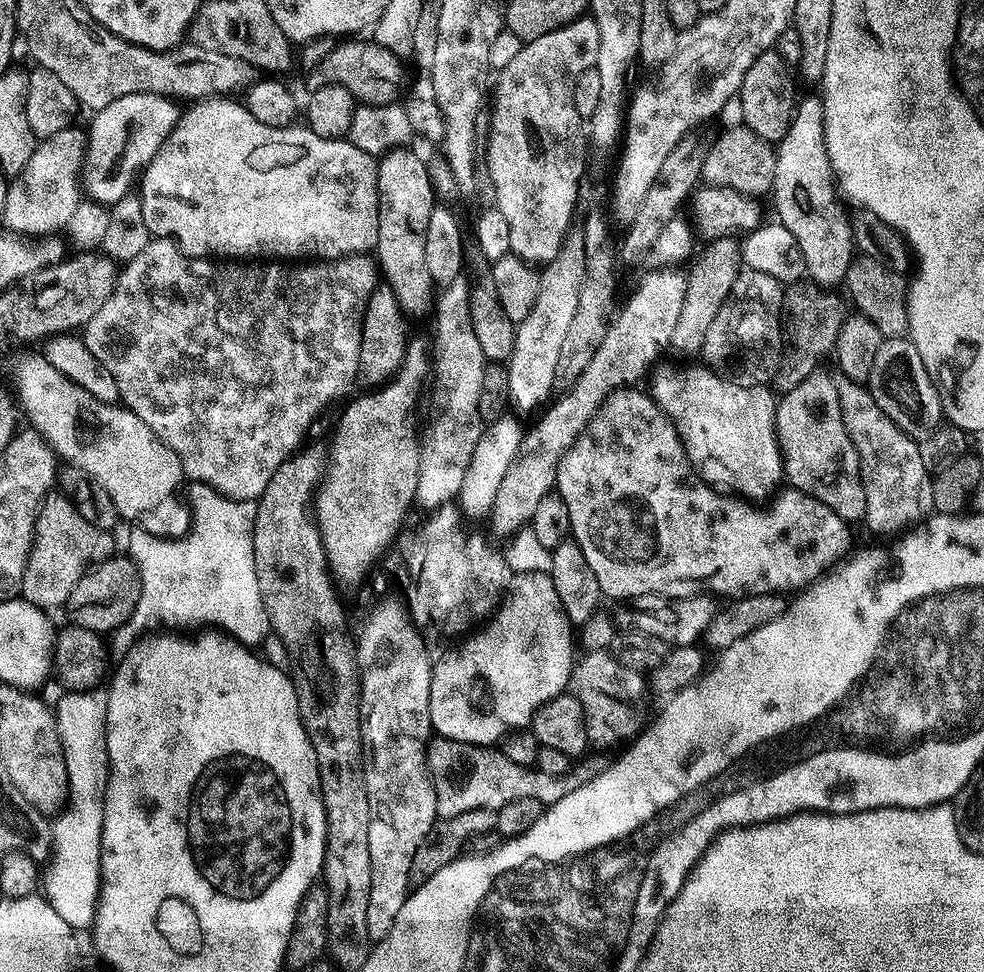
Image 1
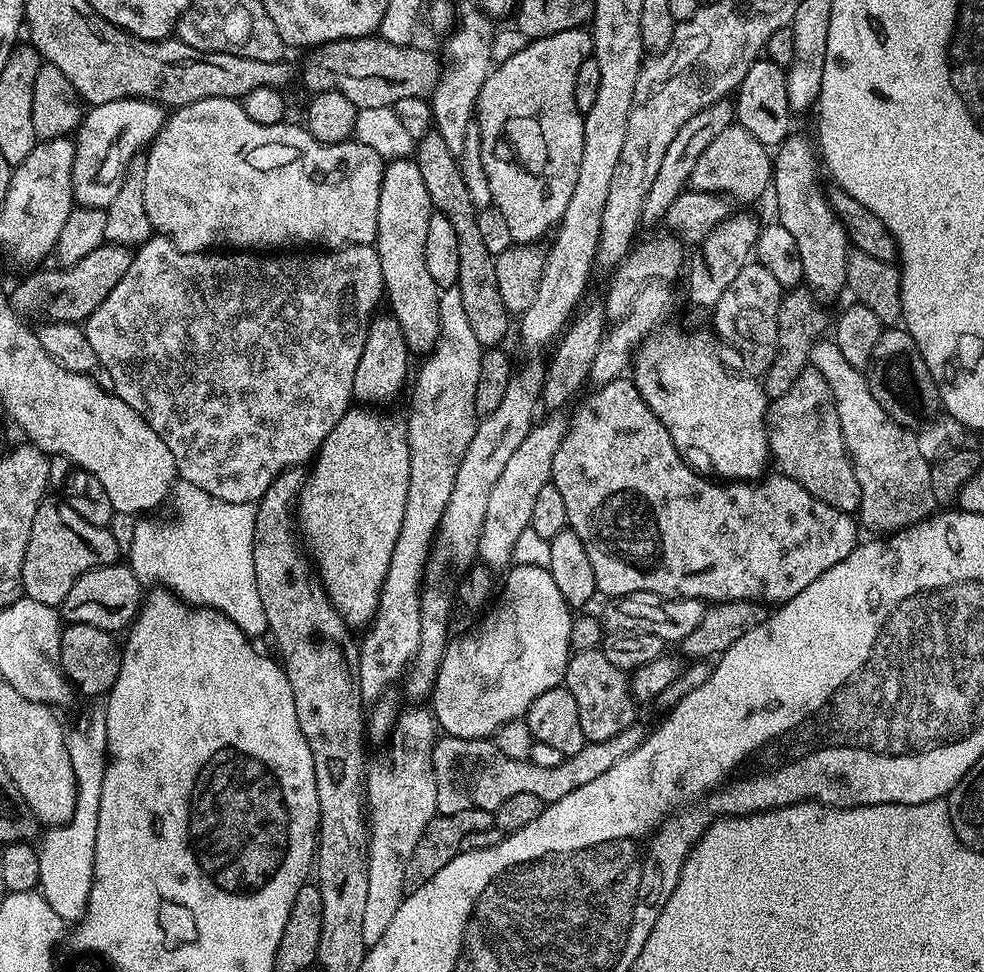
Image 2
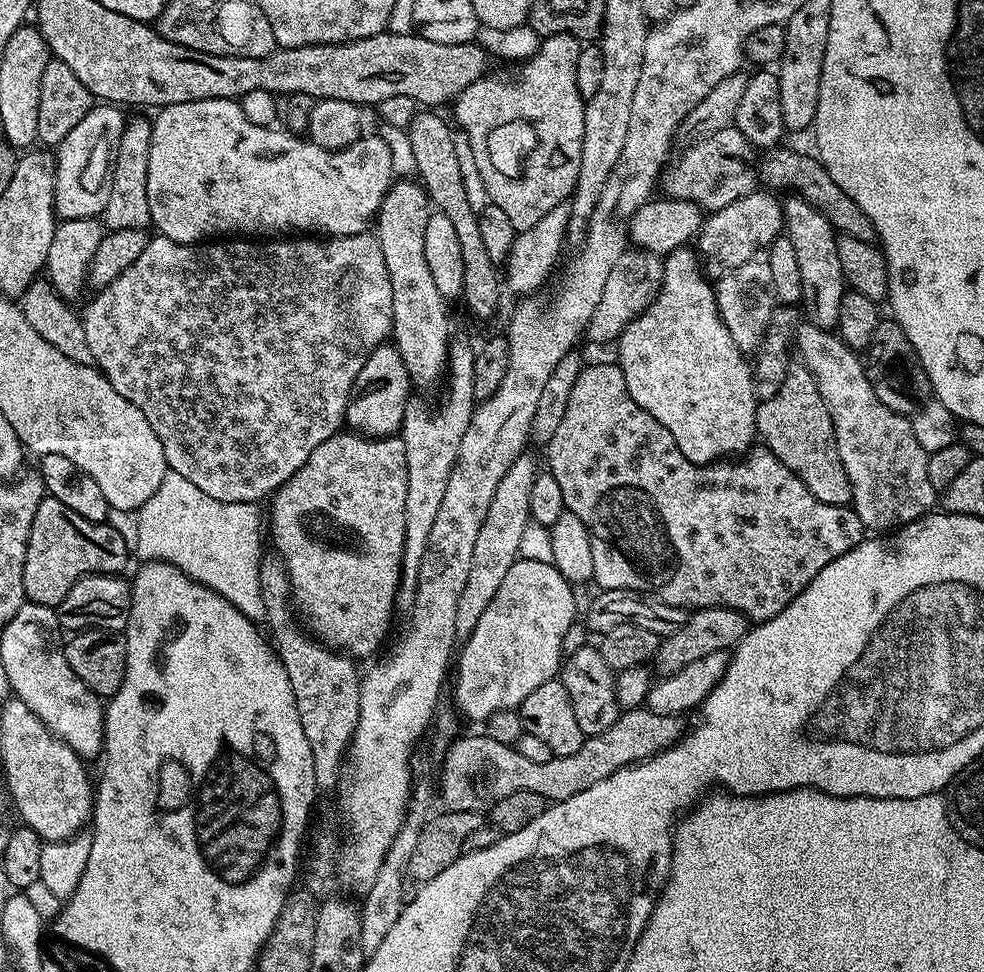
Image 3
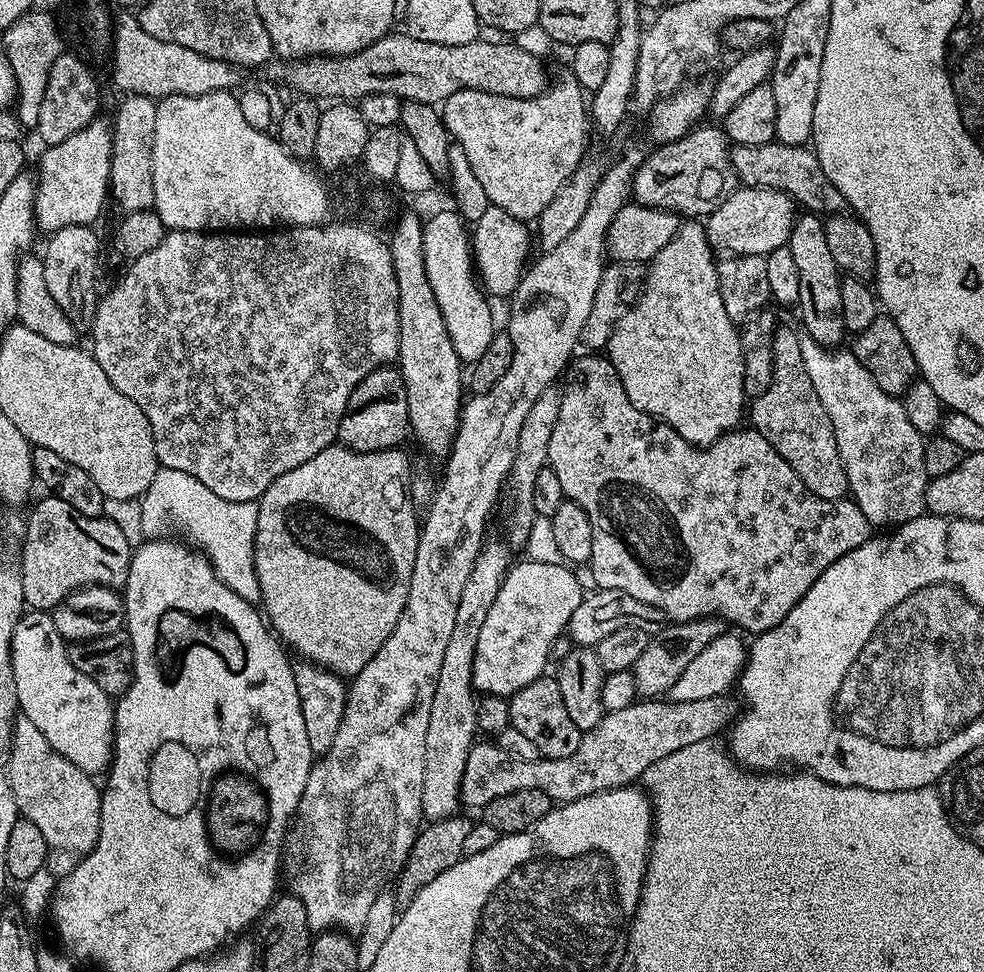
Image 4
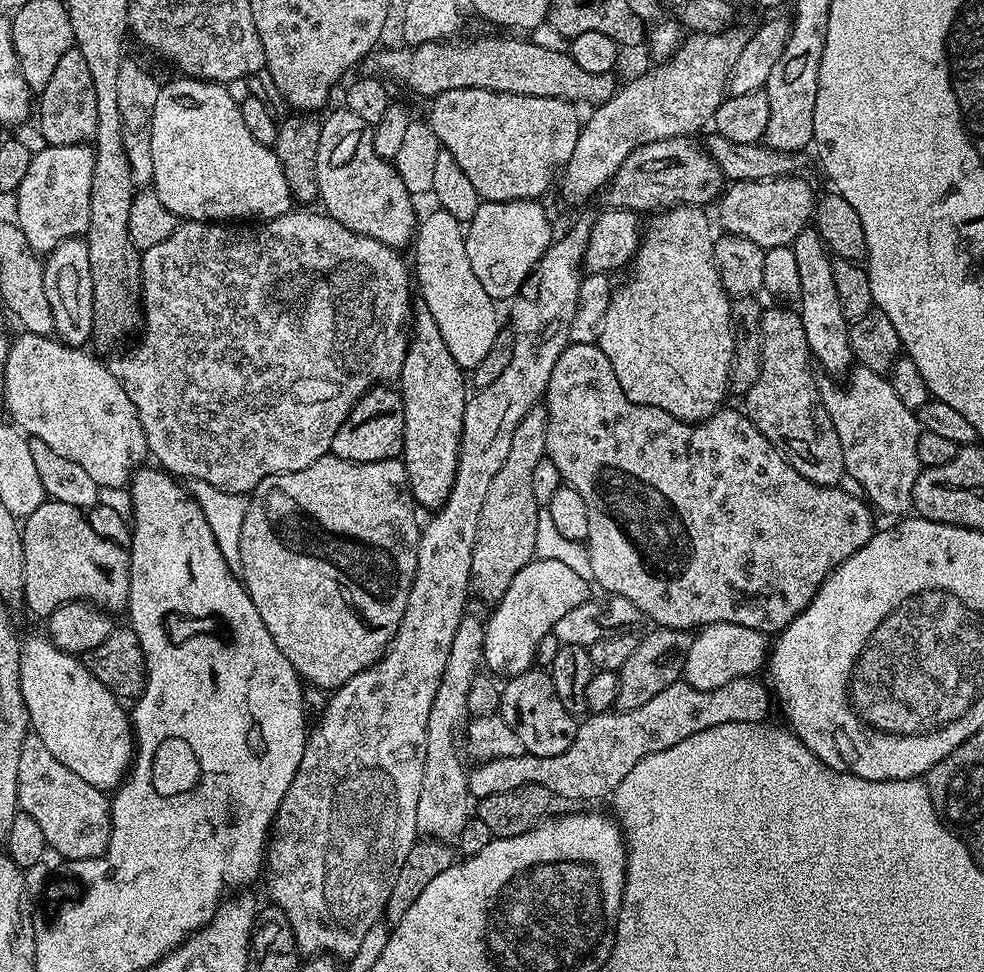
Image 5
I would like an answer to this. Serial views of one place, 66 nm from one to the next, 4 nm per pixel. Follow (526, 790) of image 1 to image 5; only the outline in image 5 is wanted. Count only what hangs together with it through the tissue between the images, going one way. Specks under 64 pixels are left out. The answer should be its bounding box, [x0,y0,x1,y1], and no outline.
[468,675,770,801]

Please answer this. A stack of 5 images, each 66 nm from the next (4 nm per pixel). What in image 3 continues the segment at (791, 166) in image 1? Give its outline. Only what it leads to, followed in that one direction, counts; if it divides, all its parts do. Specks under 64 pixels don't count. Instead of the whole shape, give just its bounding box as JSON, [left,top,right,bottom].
[783,194,846,329]

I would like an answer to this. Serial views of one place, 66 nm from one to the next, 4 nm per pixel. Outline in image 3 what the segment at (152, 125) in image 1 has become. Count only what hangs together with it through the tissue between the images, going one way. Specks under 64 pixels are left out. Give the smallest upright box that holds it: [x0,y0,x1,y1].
[54,102,126,220]

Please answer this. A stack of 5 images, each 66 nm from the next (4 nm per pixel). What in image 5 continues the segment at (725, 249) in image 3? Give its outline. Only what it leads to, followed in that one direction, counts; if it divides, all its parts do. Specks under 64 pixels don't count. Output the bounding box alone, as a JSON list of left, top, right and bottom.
[719,175,818,248]

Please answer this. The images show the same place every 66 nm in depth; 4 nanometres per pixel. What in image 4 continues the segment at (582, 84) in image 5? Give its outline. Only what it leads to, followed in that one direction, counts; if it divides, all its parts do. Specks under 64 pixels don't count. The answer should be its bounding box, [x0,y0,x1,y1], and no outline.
[266,32,550,106]

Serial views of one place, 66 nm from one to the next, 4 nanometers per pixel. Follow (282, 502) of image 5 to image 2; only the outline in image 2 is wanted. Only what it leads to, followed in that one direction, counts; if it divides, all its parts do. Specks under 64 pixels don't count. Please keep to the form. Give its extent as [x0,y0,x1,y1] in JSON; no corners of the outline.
[294,406,410,630]

